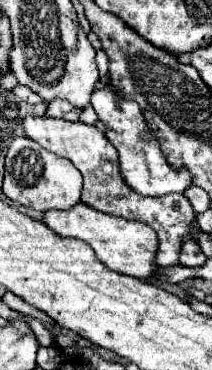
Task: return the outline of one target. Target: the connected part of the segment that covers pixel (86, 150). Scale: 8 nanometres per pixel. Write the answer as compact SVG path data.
M29 116L25 118L25 134L41 144L45 150L69 158L77 170L83 174L83 194L81 200L95 210L123 216L127 220L139 220L151 226L159 236L159 248L155 254L157 266L177 266L179 254L185 238L191 236L191 222L195 218L195 210L191 202L183 194L169 194L159 198L141 196L135 190L131 190L119 170L119 154L115 146L105 138L103 132L99 132L95 126L87 126L81 122L69 122L69 120L57 120L57 118L37 118Z

